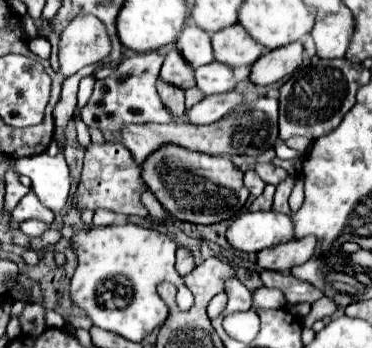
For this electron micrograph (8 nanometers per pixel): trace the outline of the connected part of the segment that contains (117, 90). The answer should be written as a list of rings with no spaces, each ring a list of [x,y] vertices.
[[[157,51],[133,55],[123,59],[117,69],[101,79],[95,81],[95,89],[87,105],[81,109],[81,119],[87,127],[95,127],[99,131],[119,133],[125,125],[139,125],[139,123],[169,123],[175,121],[169,111],[161,105],[161,99],[157,95],[156,82],[159,78],[163,55]]]

